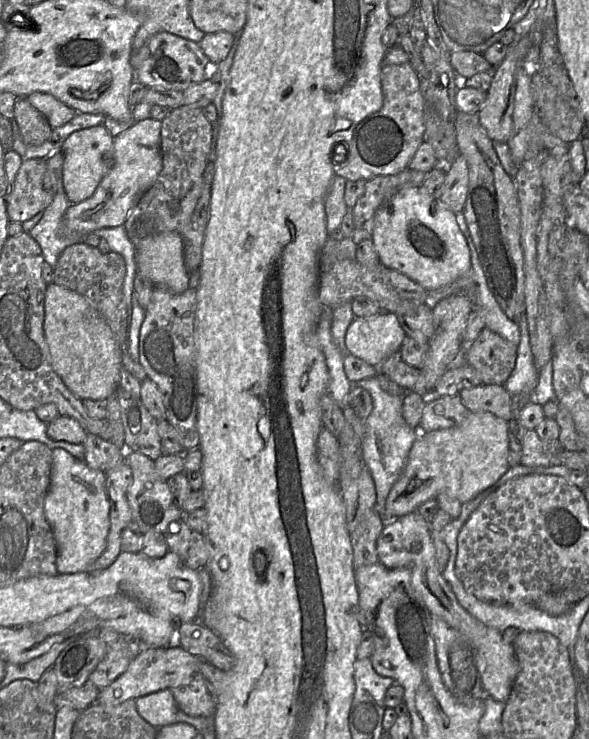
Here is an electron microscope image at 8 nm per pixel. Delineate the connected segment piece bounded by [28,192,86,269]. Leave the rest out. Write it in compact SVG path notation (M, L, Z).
M65 192L54 195L51 204L43 211L41 220L28 232L40 245L44 261L54 269L62 251L76 243L83 243L86 235L67 228L64 215L71 205Z

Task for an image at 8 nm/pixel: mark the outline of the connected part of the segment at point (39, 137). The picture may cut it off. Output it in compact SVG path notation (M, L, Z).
M18 97L14 104L14 122L27 145L41 145L51 136L52 128L46 117L26 97Z

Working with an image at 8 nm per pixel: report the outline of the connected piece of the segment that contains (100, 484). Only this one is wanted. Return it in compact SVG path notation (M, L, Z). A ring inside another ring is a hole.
M62 448L52 449L50 485L44 499L44 514L49 522L57 546L56 568L58 574L74 574L88 571L90 566L105 550L109 532L110 503L106 495L106 474L90 468L85 461L72 456Z

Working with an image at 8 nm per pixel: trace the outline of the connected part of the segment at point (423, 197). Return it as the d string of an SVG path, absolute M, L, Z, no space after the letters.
M419 187L397 191L377 210L374 216L372 241L381 265L405 274L427 291L452 283L465 276L471 269L470 250L458 225L456 213L439 199L421 192Z

